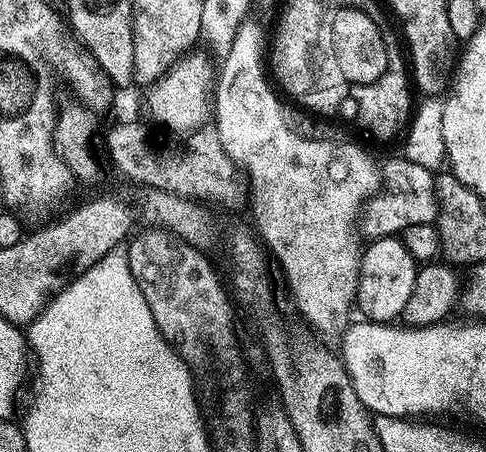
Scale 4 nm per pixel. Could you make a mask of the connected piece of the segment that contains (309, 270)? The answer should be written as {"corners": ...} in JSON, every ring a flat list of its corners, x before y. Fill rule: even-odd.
{"corners":[[249,26,240,27,237,31,237,36,233,40,233,44,230,46,228,56,223,58,220,65,222,66,220,70,218,68,218,75,214,80,214,118,216,114,214,127,218,135,220,135,220,141,228,156,231,157,232,160,235,160,237,165,243,170,247,183,248,180,252,183,252,216,256,219,256,224,254,223,255,231,258,233,263,247,271,253,274,260,274,255,276,255,276,260,280,263,281,270,284,271,284,280,288,283,289,290,292,291,292,300,296,303,297,310,308,320,320,320,327,312,353,311,356,302,356,291,358,290,362,244,356,241,356,236,352,233,352,223,354,223,355,220,357,223,358,215,361,213,365,202,381,187,381,169,378,167,378,164,375,164,356,144,343,144,340,140,307,140,306,137,299,136,299,134,288,125,288,120,284,117,284,108,280,105,281,97,266,75,266,36,264,40,264,32,262,29,249,28]]}

